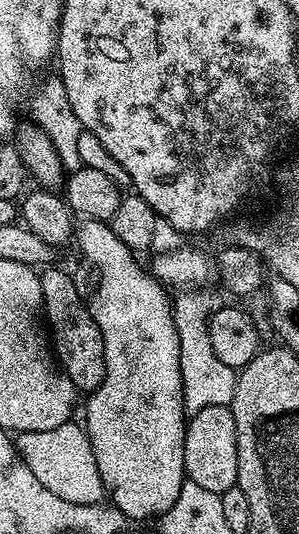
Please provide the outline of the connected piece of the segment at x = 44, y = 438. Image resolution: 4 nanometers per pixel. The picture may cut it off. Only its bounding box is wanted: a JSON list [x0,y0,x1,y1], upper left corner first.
[17,420,104,504]

